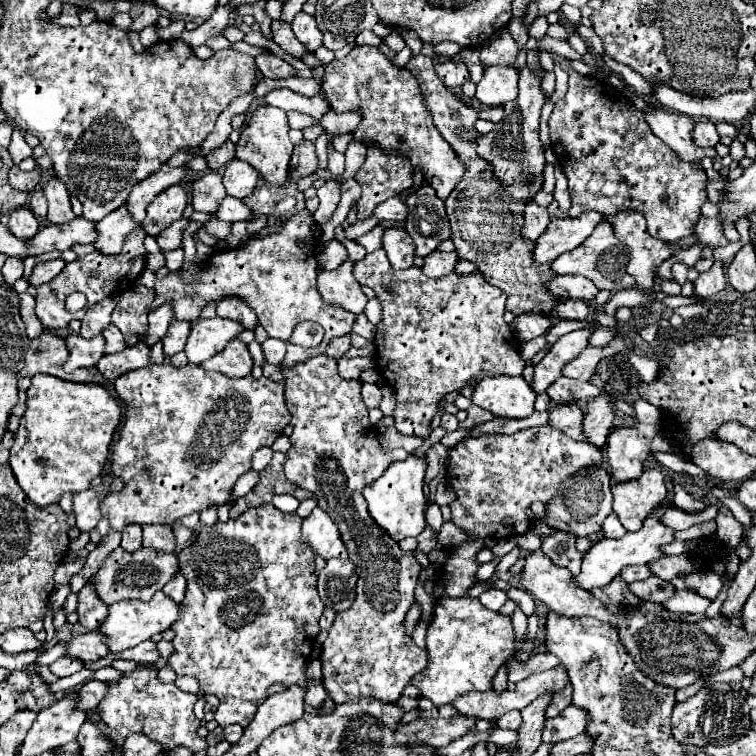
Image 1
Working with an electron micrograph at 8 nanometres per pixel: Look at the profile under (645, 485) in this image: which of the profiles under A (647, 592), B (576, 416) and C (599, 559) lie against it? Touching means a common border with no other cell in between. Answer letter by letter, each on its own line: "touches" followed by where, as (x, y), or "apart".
A: apart
B: apart
C: touches (645, 518)

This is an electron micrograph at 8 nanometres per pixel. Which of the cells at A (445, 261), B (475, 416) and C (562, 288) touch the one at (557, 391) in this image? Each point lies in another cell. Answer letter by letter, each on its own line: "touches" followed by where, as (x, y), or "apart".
A: apart
B: apart
C: apart

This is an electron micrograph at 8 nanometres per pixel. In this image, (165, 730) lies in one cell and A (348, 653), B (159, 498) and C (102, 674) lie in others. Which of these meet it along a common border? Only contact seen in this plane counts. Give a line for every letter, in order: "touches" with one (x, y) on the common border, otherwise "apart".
A: apart
B: apart
C: touches (117, 680)

